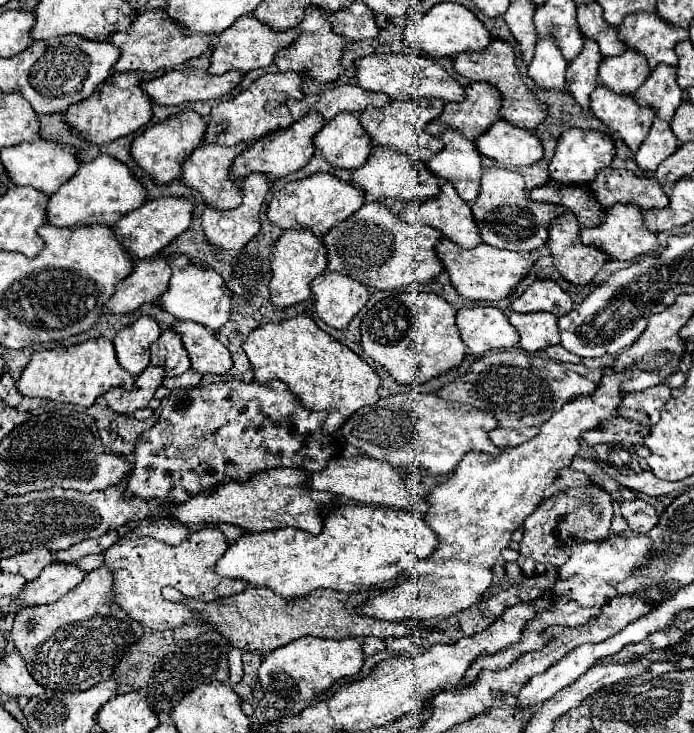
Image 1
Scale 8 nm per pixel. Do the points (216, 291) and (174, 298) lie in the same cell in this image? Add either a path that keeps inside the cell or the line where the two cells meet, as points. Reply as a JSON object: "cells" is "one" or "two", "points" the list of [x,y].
{"cells":"one","points":[[195,293]]}

